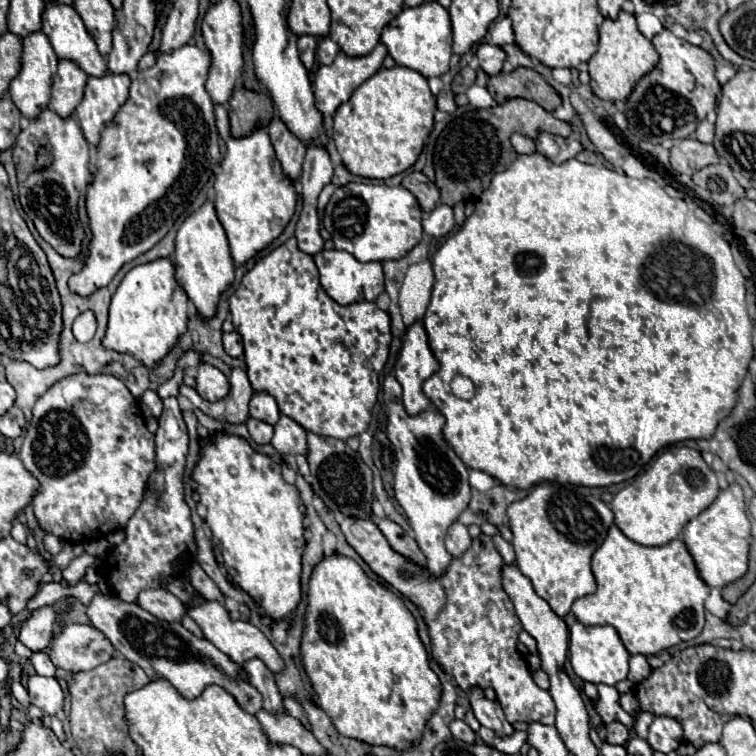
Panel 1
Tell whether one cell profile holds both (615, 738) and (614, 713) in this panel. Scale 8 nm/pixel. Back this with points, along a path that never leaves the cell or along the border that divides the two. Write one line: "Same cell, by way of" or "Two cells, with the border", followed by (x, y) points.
Two cells, with the border (605, 725), (611, 724), (612, 722), (621, 722), (624, 726), (626, 726), (628, 730), (631, 731)

